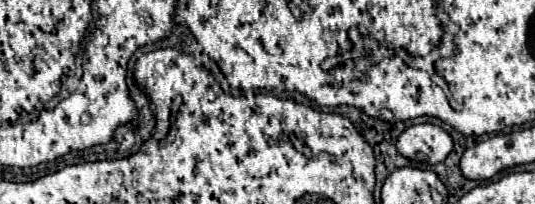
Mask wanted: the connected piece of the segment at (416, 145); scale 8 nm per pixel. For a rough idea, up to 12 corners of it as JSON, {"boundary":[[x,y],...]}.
{"boundary":[[433,123],[407,127],[397,149],[411,161],[441,163],[451,135]]}

